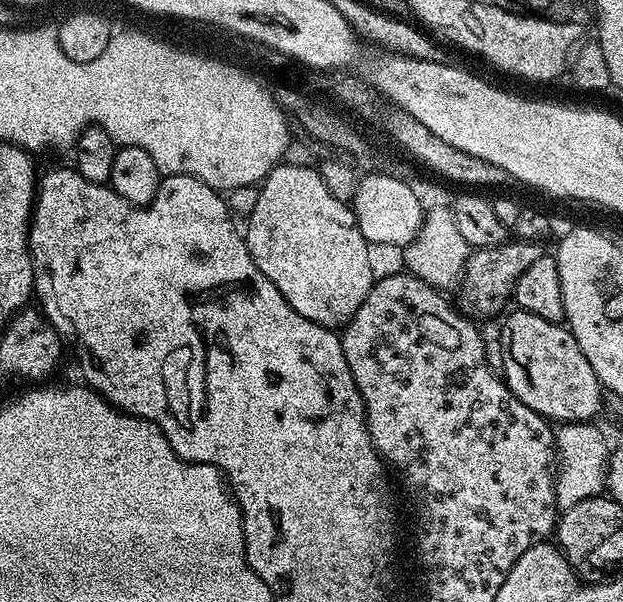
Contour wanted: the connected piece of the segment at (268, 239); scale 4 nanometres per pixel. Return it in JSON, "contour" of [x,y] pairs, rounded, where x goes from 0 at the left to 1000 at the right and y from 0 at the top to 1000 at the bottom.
{"contour":[[[462,271],[445,272],[429,299],[416,307],[414,336],[408,336],[408,349],[395,362],[398,414],[414,449],[433,462],[474,518],[498,535],[539,548],[557,540],[597,480],[600,457],[597,425],[591,420],[594,404],[583,394],[567,347],[523,316],[523,302],[517,302],[506,277]]]}

